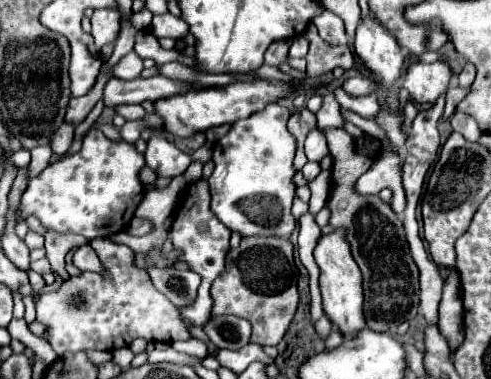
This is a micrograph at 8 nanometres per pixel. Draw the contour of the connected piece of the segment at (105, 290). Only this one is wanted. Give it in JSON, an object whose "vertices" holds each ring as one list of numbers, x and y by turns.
{"vertices":[[96,238,90,246,100,256,106,272,82,276,72,276,62,282,56,292,42,294,36,304,36,320,48,324,50,328,50,346,62,356,66,352,82,350,116,350,130,346,136,338,146,338,150,342,176,342,190,340,190,332,180,320,180,312,174,304,160,294,148,272,134,264,134,252,116,244,110,238]]}

